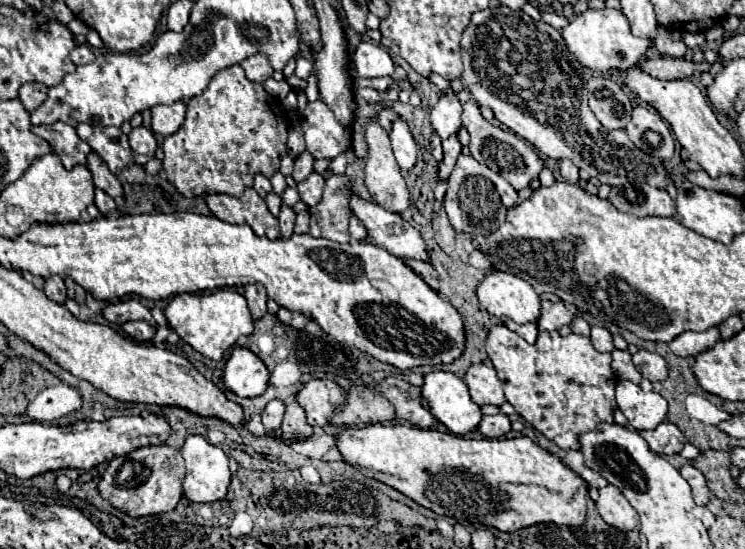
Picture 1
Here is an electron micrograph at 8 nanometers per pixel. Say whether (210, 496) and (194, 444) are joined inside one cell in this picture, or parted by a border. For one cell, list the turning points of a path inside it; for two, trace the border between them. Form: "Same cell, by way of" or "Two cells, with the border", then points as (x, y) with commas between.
Same cell, by way of (212, 490)

